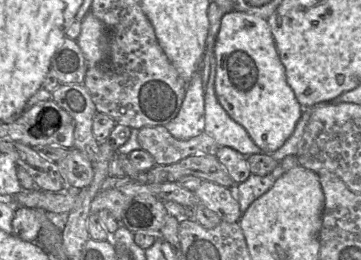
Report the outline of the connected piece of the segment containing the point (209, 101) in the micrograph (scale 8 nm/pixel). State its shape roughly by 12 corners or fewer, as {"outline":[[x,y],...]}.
{"outline":[[216,58],[205,84],[204,133],[245,155],[264,153],[220,105]]}

